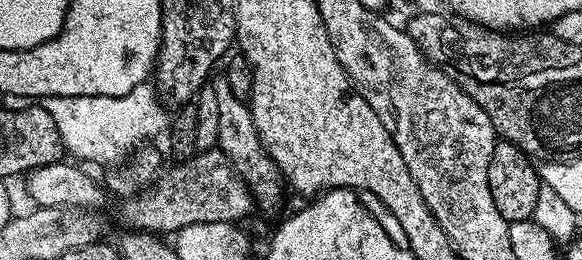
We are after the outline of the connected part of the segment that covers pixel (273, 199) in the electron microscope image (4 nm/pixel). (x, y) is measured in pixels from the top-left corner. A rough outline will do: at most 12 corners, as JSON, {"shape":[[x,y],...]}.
{"shape":[[213,78],[217,148],[255,206],[282,205],[282,172],[256,131],[249,104]]}

